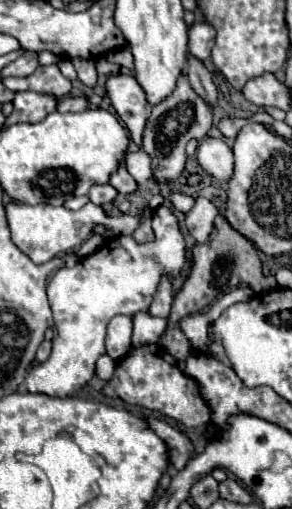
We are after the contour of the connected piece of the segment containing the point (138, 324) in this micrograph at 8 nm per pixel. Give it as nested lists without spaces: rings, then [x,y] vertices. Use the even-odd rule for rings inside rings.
[[[148,313],[134,315],[134,333],[132,333],[132,349],[142,347],[146,343],[156,343],[164,333],[168,321],[160,317],[150,317]]]

